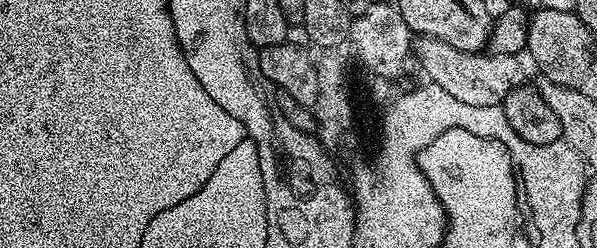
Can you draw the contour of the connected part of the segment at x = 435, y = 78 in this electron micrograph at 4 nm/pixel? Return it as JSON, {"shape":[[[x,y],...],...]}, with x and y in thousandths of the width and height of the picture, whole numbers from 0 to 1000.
{"shape":[[[712,141],[692,169],[690,214],[695,234],[700,226],[700,246],[714,290],[712,323],[719,339],[744,351],[757,399],[771,399],[771,415],[786,415],[789,431],[839,427],[844,395],[883,323],[873,242],[858,222],[831,222],[819,206],[771,206],[752,173]]]}

